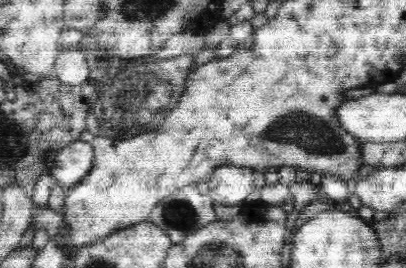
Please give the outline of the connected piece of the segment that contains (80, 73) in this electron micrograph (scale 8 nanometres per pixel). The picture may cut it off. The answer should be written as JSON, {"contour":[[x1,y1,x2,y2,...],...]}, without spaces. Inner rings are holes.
{"contour":[[64,49,56,56,52,72,60,81,78,85,88,79,90,67,86,57,78,49]]}

